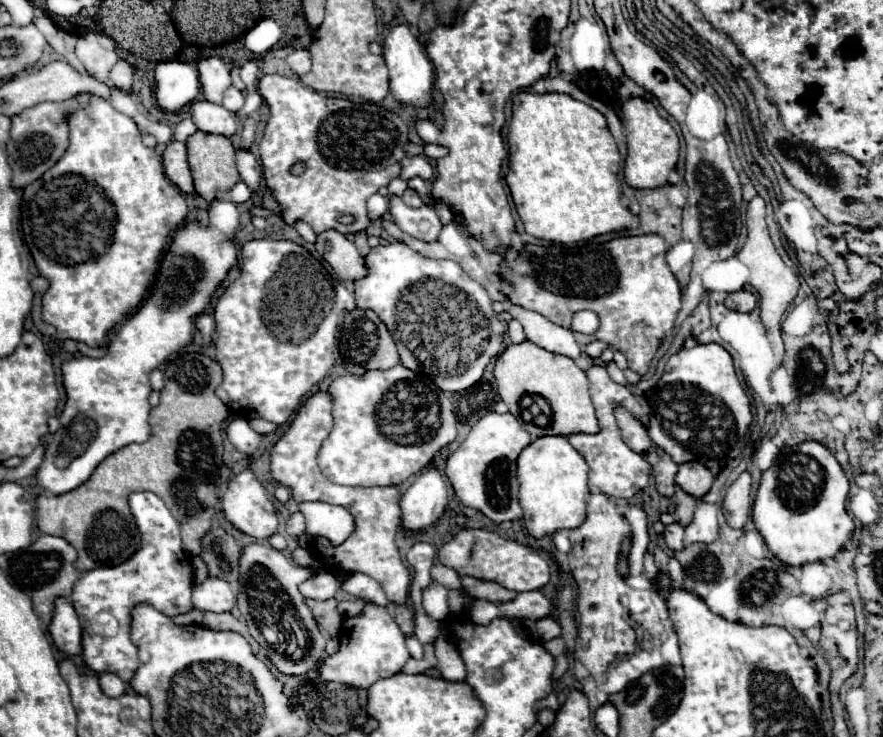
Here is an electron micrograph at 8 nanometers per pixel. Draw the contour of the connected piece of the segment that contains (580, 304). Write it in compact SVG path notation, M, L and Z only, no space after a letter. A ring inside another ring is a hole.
M640 235L640 237L616 237L606 243L572 243L566 245L566 249L560 255L554 255L552 247L540 247L540 245L524 245L516 259L504 257L500 263L500 277L510 287L506 299L514 305L520 305L524 309L536 311L544 315L548 321L560 327L570 327L572 315L582 309L590 309L598 313L600 327L592 335L576 333L576 341L584 347L594 339L606 341L612 347L620 349L628 361L628 367L641 377L645 375L650 367L652 357L662 343L662 339L672 333L674 319L680 311L680 285L670 271L666 263L666 243L660 235Z

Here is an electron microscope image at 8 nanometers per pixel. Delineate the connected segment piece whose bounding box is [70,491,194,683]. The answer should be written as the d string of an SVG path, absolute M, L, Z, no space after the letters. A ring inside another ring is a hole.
M152 491L130 493L130 511L142 535L140 549L112 567L96 567L76 581L72 589L72 605L78 609L82 623L82 659L96 673L114 673L128 683L138 667L138 649L130 641L130 609L138 601L152 603L168 617L188 613L194 605L190 599L194 569L180 543L178 521L172 517L164 501Z

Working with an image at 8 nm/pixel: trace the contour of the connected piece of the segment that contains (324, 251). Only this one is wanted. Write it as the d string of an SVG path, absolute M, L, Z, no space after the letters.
M328 229L316 237L316 251L330 263L340 279L362 279L368 269L364 257L358 253L352 241L348 241L340 231Z

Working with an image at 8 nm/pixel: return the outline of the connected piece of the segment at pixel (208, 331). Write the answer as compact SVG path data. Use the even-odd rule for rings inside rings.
M202 313L195 320L196 328L201 332L203 344L208 346L212 343L215 333L215 320L213 315Z

